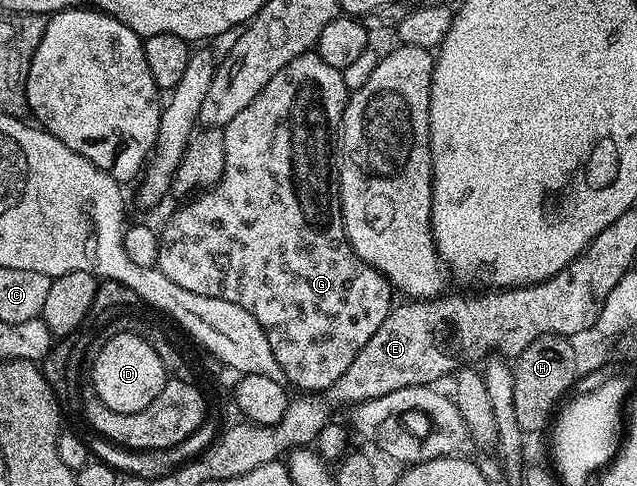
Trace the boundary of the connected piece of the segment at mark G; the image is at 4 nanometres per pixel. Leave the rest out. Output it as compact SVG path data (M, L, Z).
M311 51L292 59L288 67L276 71L272 79L268 79L268 87L236 115L223 129L224 135L224 171L222 178L207 189L205 193L197 194L193 199L187 200L170 218L166 221L166 226L158 233L158 263L156 268L172 283L177 283L180 287L188 291L196 291L196 295L208 295L216 299L228 299L228 303L240 303L253 315L264 327L264 335L268 335L268 343L272 343L272 351L280 363L280 367L287 371L292 371L298 377L318 377L322 369L326 369L326 385L336 383L344 371L348 371L348 363L360 355L360 347L376 335L376 330L380 328L380 323L389 315L392 306L396 301L396 293L390 284L390 280L380 271L376 271L364 259L356 255L356 251L350 246L350 240L344 227L342 218L342 200L338 194L338 174L336 172L336 153L330 150L330 144L335 144L336 134L342 128L342 112L346 106L348 88L343 70L336 67L328 67L324 59L320 59L317 52Z

